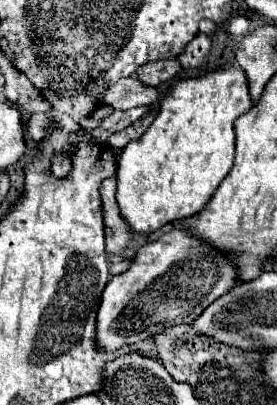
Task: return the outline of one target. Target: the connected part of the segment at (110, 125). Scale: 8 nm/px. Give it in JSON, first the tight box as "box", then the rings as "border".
{"box":[88,107,148,143],"border":[[[136,107],[136,109],[130,109],[130,111],[114,111],[112,115],[108,115],[104,119],[104,123],[94,129],[94,131],[88,131],[88,139],[96,139],[98,143],[106,143],[106,137],[110,133],[116,133],[120,129],[126,129],[128,125],[132,125],[134,121],[138,121],[144,113],[148,113],[148,107]]]}

